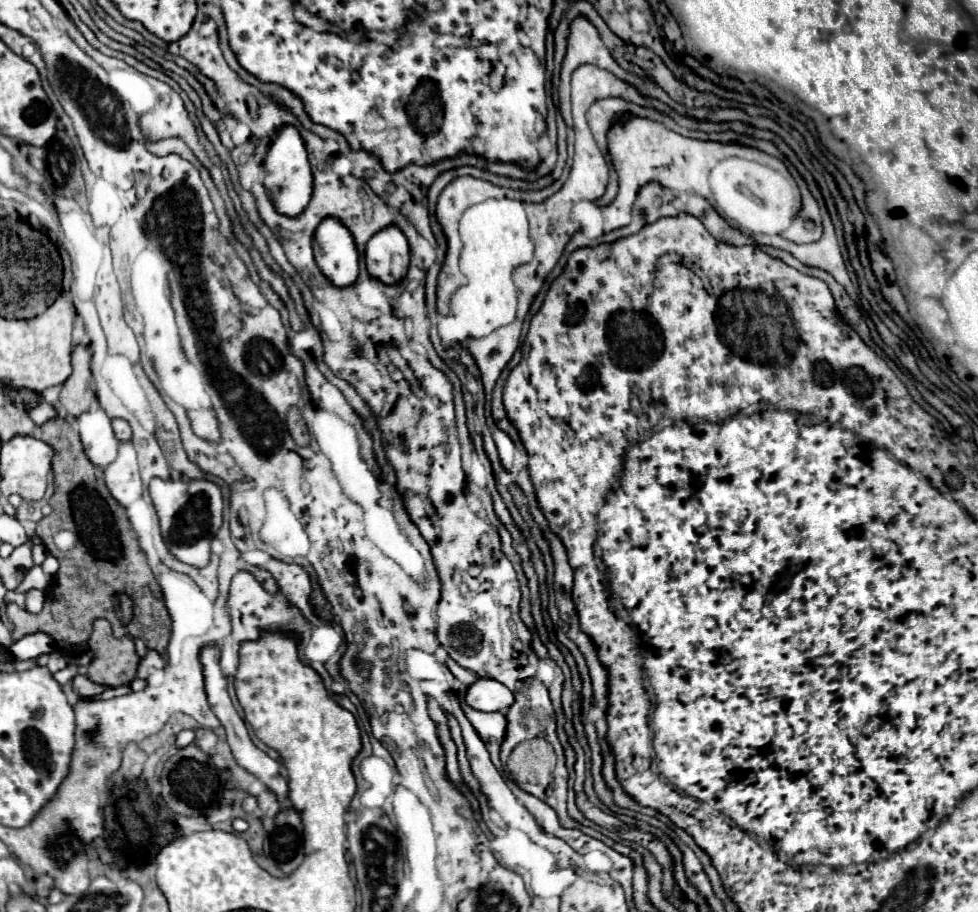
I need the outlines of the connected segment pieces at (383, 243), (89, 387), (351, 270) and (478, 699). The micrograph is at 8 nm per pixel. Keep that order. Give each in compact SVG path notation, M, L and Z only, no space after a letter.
M397 226L379 230L365 248L367 270L383 284L397 284L405 278L409 268L409 244Z
M75 346L73 350L73 374L65 380L61 394L61 406L71 416L79 416L97 404L97 396L93 392L93 376L91 376L91 352L87 346Z
M333 216L321 220L313 236L313 254L321 272L335 286L351 286L357 282L357 246L353 234L341 220Z
M477 676L477 682L469 688L465 700L475 710L503 712L505 714L513 704L513 692L497 680Z

